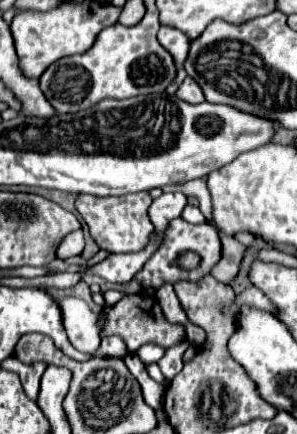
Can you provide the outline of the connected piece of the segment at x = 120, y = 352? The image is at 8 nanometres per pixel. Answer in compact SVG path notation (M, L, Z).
M107 337L107 339L103 339L103 347L99 353L101 355L107 353L107 357L125 357L129 351L119 337Z

